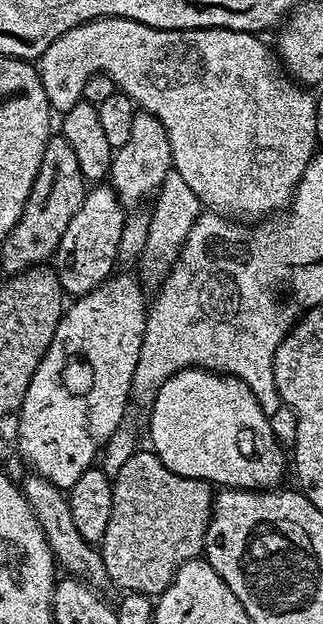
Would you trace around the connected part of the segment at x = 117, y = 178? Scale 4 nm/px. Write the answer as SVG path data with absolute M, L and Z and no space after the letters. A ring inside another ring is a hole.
M136 112L129 139L125 147L114 150L111 158L111 172L109 184L119 196L119 201L124 207L139 207L143 201L154 198L162 185L162 180L171 177L173 166L171 164L171 148L169 135L165 127L161 127L161 119L152 113Z

